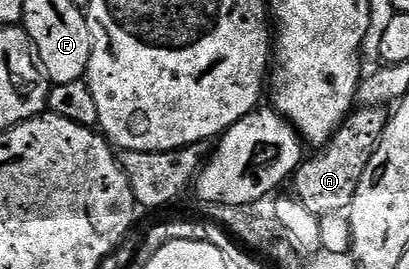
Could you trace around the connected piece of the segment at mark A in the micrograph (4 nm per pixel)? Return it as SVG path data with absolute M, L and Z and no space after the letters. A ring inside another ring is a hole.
M359 106L352 111L335 133L334 138L322 149L320 156L304 159L293 177L294 195L313 214L320 218L334 216L348 211L359 189L361 178L375 153L375 147L381 142L387 128L389 112L383 106Z

